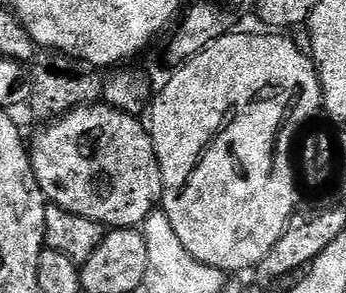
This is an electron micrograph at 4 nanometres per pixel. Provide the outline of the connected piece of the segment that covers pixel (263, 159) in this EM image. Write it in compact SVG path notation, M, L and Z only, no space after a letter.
M230 30L227 35L221 36L214 42L210 48L203 50L200 56L196 56L193 60L187 64L182 64L180 68L176 69L172 73L173 77L166 82L165 85L160 85L159 91L153 97L153 103L147 113L147 127L149 129L149 137L151 142L155 146L155 154L157 155L157 161L161 167L161 199L159 201L160 207L167 214L167 218L171 218L171 230L175 230L175 234L179 234L179 242L183 242L183 246L187 246L187 250L195 258L199 258L199 262L203 262L207 266L215 266L220 268L222 272L226 274L241 274L244 268L249 270L256 269L258 262L266 256L271 250L271 246L275 246L275 242L279 242L279 238L283 234L283 230L289 224L289 219L293 217L297 204L297 192L299 193L299 184L295 179L295 164L291 159L290 149L285 148L285 144L281 141L281 128L285 128L289 124L289 116L313 116L318 111L319 113L323 108L323 97L321 94L321 79L317 77L317 65L313 63L312 59L303 51L293 40L288 40L288 35L285 34L265 34L269 36L256 36L253 32L237 32L238 30Z

